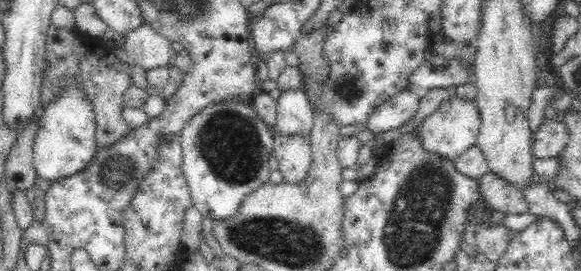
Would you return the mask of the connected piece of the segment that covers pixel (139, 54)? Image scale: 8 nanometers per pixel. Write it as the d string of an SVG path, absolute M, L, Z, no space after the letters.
M147 23L130 30L123 37L128 55L145 71L169 64L173 55L169 47L171 41Z

